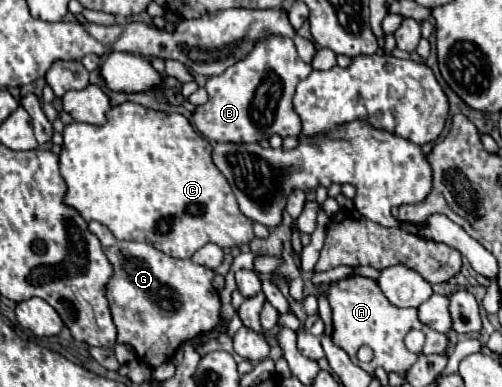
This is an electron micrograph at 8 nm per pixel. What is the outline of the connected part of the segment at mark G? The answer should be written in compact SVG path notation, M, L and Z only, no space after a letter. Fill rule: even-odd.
M90 221L90 231L100 239L114 265L114 277L106 291L112 319L118 327L118 343L134 347L142 363L154 369L170 361L182 341L214 329L220 313L220 295L212 285L212 269L196 265L192 259L170 257L150 243L118 241L98 221Z

